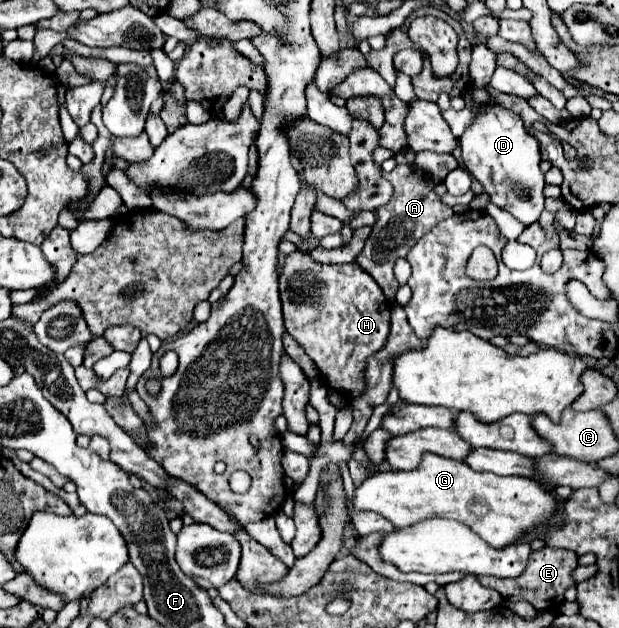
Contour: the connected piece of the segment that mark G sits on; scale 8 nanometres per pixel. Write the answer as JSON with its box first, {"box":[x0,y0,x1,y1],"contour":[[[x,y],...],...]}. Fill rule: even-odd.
{"box":[352,454,556,548],"contour":[[[424,454],[422,462],[414,470],[388,470],[368,476],[360,486],[356,486],[352,496],[354,510],[358,512],[376,512],[392,522],[392,526],[410,526],[412,522],[420,522],[424,518],[450,518],[466,524],[474,530],[486,544],[492,548],[504,548],[518,540],[524,532],[542,526],[556,508],[556,498],[536,486],[530,478],[524,476],[498,476],[492,472],[476,472],[468,464],[452,458],[440,458],[436,454]]]}

